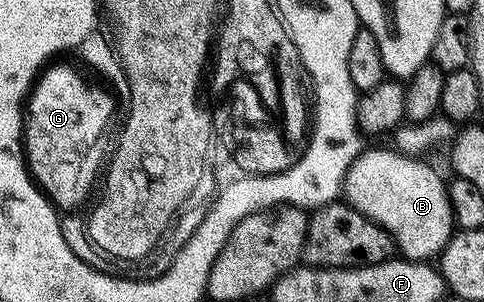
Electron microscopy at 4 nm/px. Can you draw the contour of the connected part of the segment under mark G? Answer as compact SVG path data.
M55 56L48 60L38 62L34 66L34 74L30 74L30 82L26 82L26 90L22 90L22 98L18 98L18 162L22 162L22 174L26 174L26 182L30 182L30 190L46 202L46 210L54 214L54 218L89 218L92 200L101 195L102 188L107 185L106 165L109 164L116 150L121 145L124 137L124 124L128 120L128 95L125 89L114 90L97 90L96 87L90 86L98 78L98 62L94 58L70 58L74 56Z

